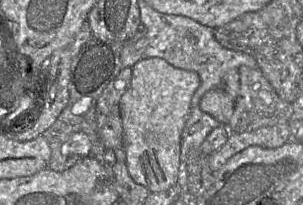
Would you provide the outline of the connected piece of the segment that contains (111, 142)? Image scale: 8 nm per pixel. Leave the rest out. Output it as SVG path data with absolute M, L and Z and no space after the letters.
M132 67L123 68L107 85L97 101L98 136L103 145L114 150L123 146L123 125L120 100L128 89Z

